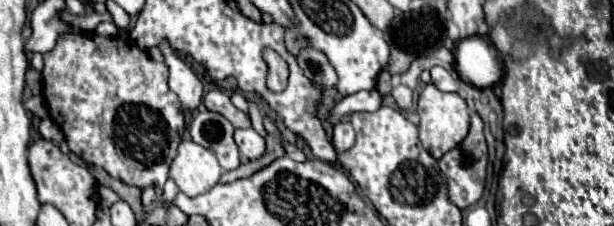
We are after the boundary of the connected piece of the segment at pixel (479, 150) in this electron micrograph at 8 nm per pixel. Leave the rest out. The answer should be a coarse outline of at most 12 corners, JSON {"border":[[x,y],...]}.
{"border":[[471,114],[465,140],[443,158],[449,200],[481,198],[487,172],[483,120]]}

